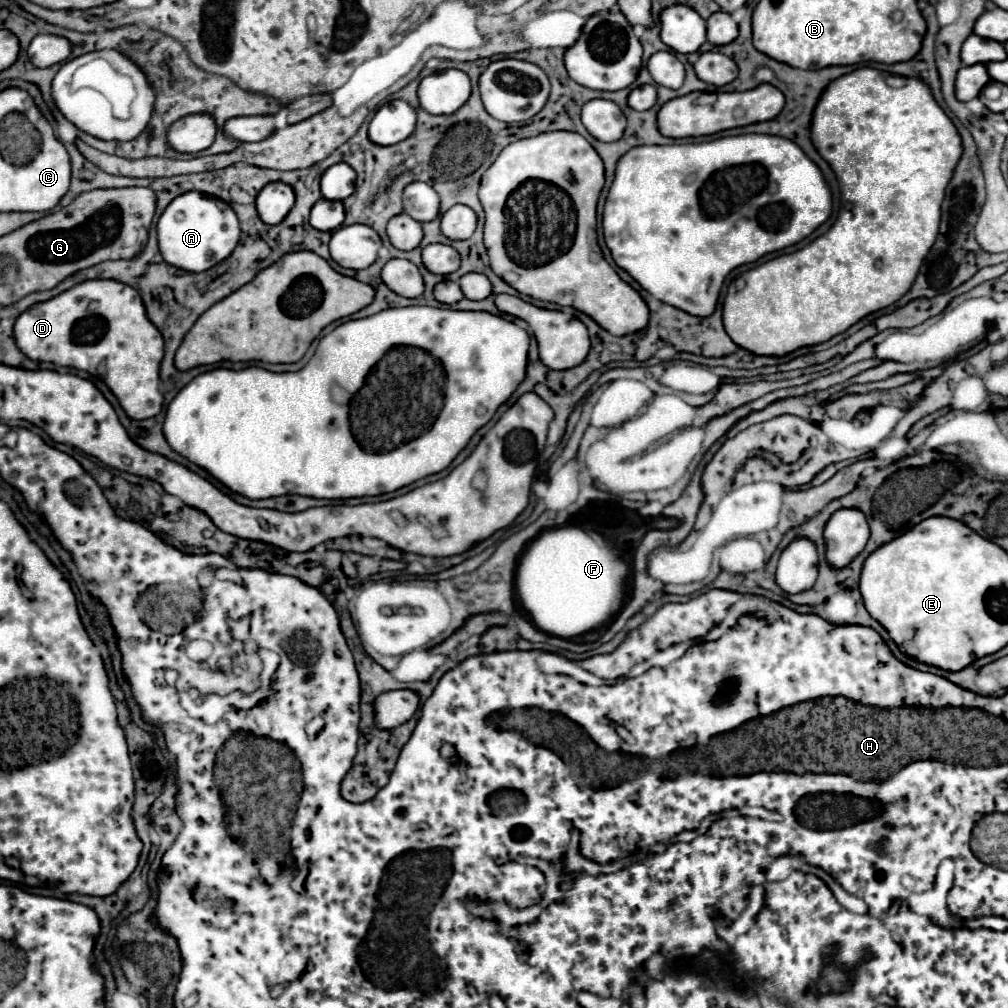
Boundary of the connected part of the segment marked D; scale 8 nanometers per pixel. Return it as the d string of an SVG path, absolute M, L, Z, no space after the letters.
M85 280L63 294L25 310L15 322L15 342L31 360L85 370L105 380L133 420L153 418L163 408L159 364L163 336L147 318L141 294L117 280Z

